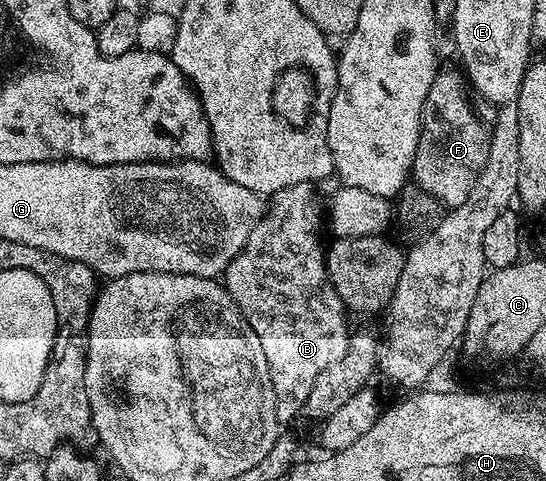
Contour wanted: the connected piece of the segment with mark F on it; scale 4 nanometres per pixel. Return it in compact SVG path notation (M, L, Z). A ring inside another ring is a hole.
M457 68L444 69L435 72L432 87L424 99L422 130L414 156L412 177L442 206L453 207L464 203L464 199L472 195L472 187L476 187L476 179L480 179L480 171L484 171L484 163L488 159L490 135L487 126L474 112L467 78Z

